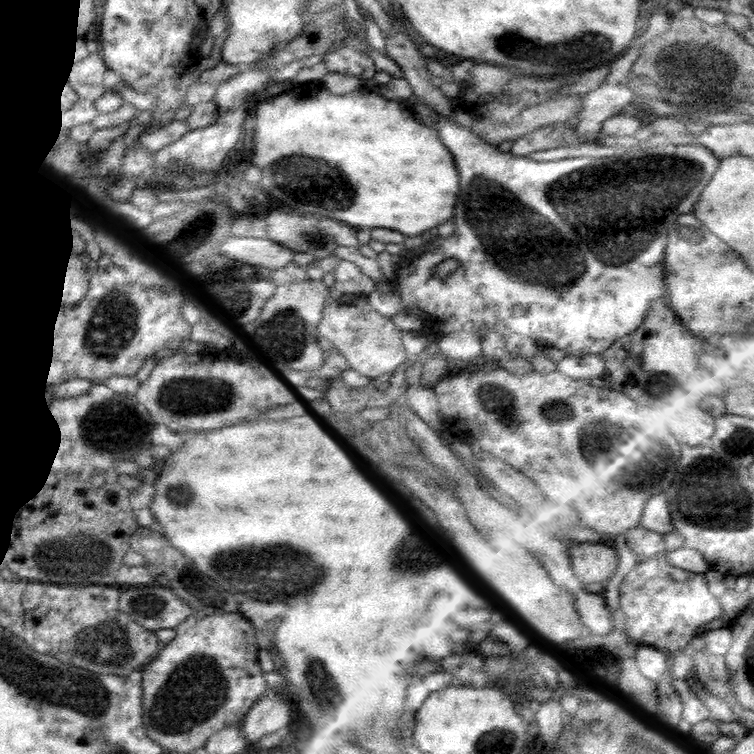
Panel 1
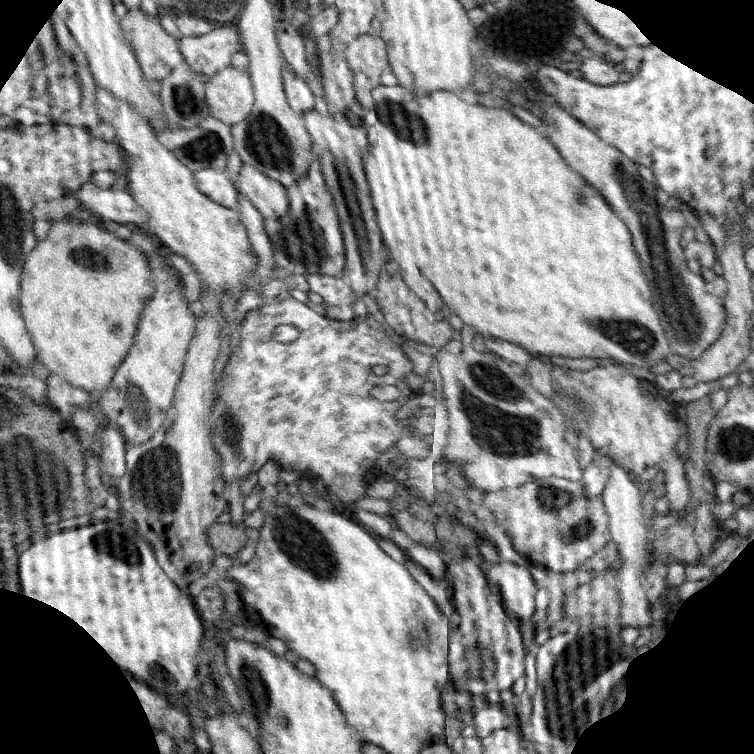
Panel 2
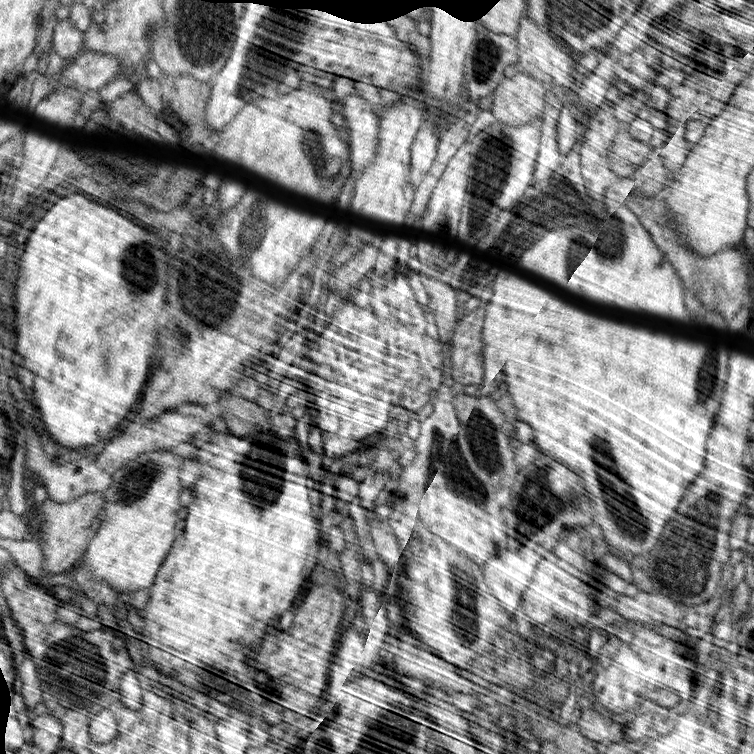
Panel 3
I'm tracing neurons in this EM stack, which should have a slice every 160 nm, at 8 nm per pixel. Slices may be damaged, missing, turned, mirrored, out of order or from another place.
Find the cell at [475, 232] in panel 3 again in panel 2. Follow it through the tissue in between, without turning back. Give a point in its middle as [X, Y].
[277, 142]

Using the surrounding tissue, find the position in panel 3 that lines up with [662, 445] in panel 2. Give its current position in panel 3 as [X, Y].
[565, 620]

